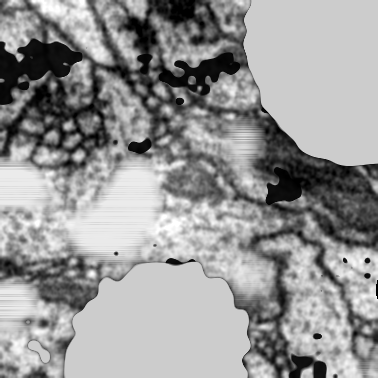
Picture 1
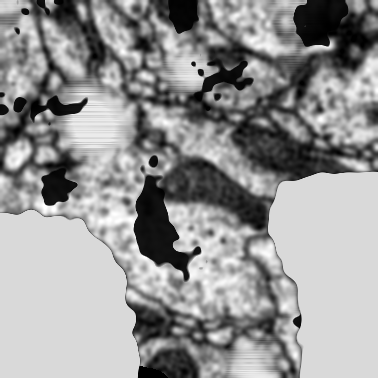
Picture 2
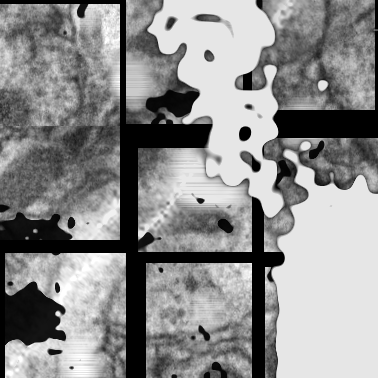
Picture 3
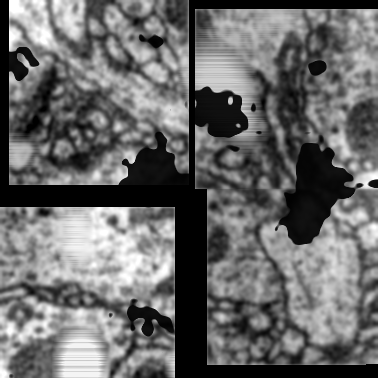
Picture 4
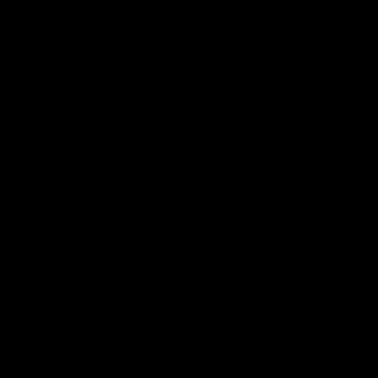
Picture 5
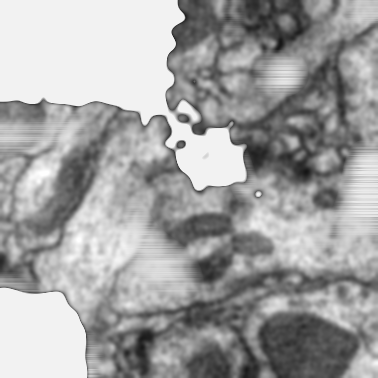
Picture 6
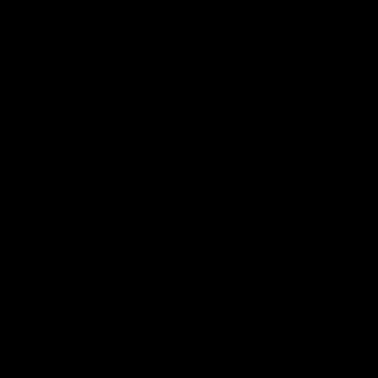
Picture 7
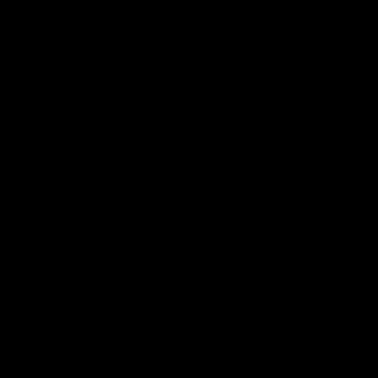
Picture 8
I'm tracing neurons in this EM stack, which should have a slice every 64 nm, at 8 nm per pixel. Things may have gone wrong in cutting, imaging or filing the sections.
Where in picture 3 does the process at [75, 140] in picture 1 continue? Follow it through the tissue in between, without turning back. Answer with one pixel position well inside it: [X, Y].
[323, 165]

